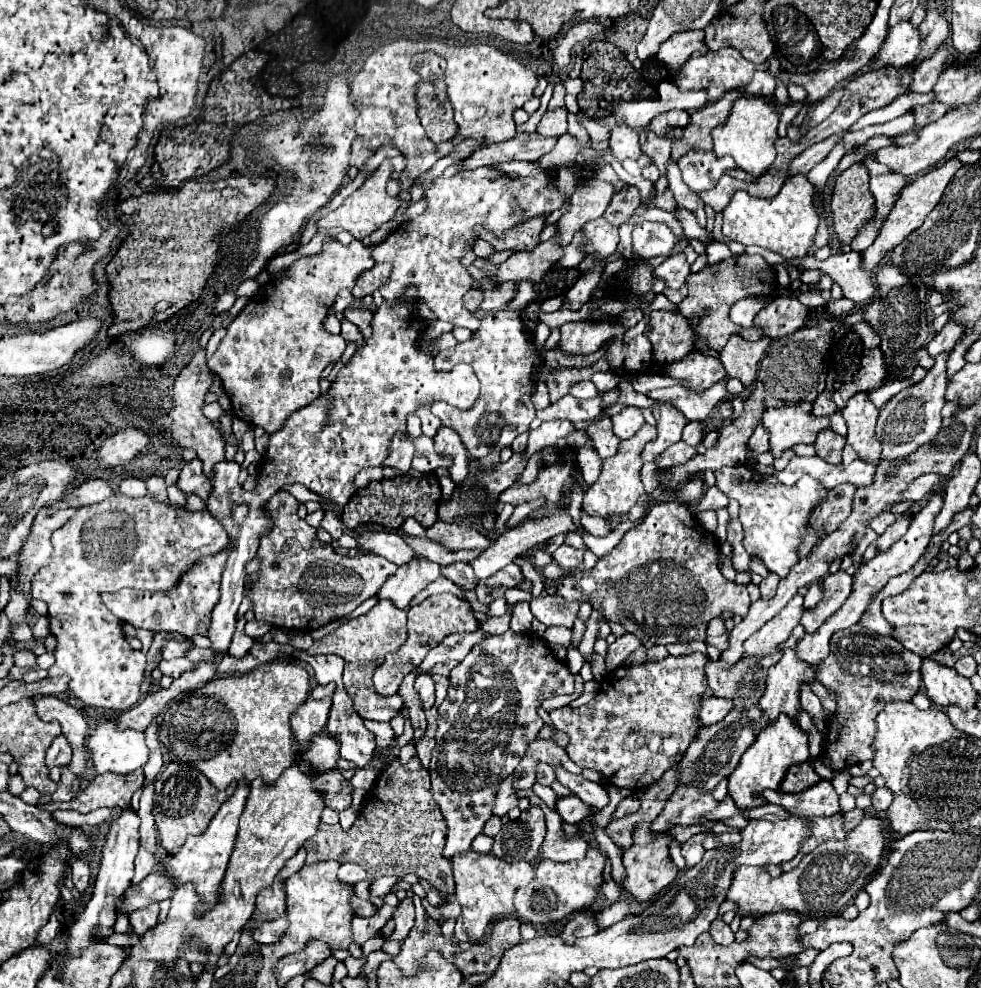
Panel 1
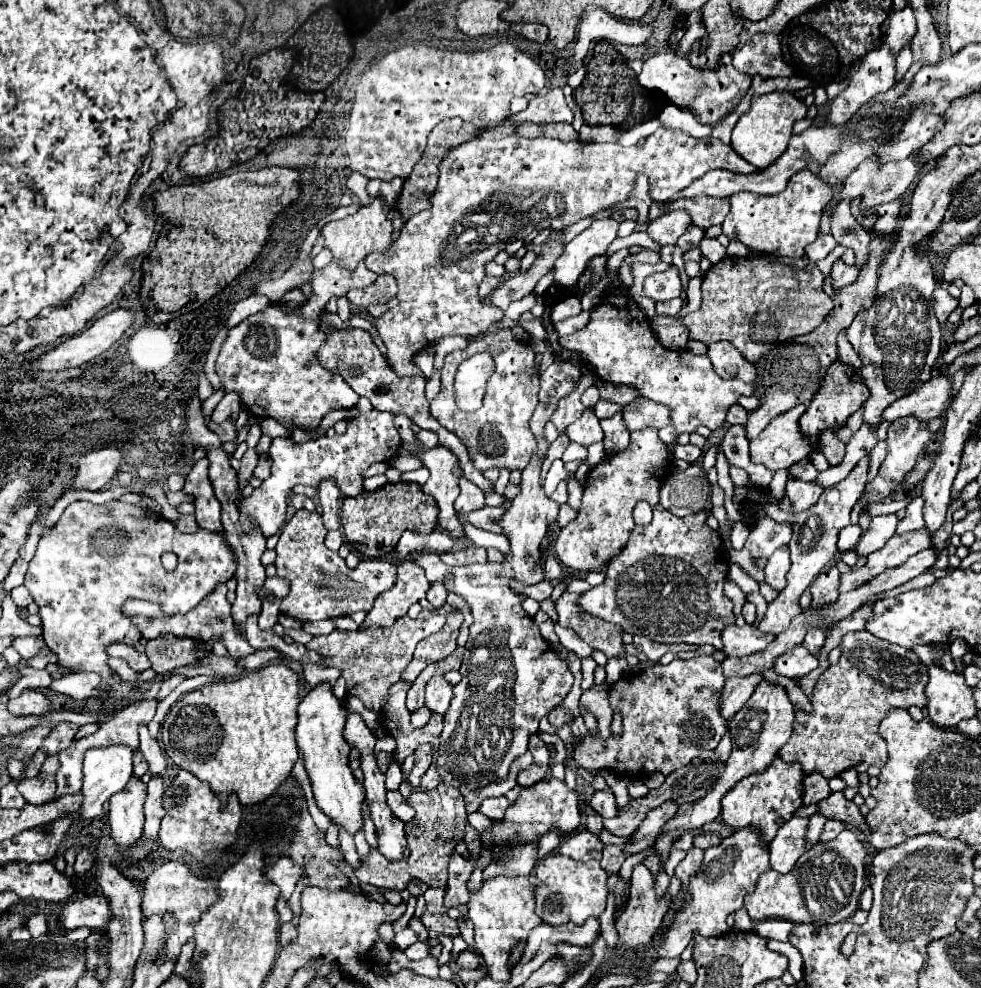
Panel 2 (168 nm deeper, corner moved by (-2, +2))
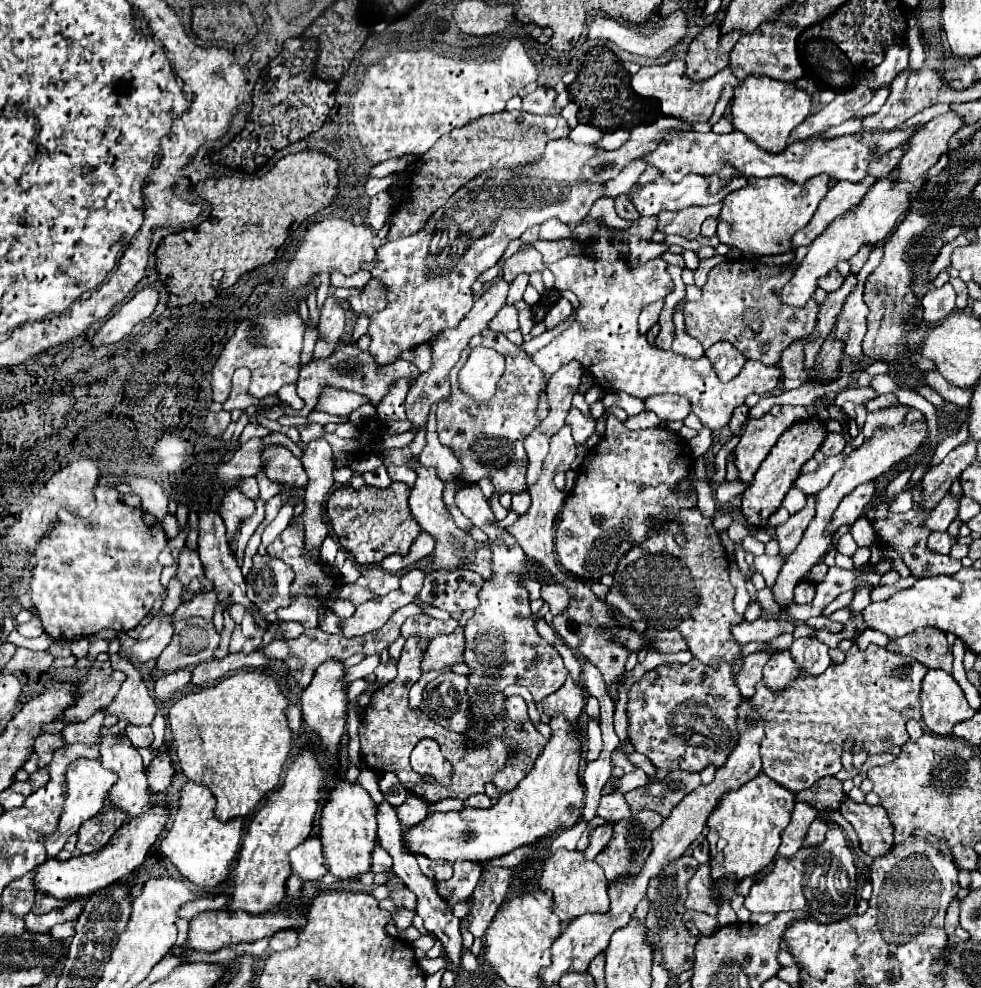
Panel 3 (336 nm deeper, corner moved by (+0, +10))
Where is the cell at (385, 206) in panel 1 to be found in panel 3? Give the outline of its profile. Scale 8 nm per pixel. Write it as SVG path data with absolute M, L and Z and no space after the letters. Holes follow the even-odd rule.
M326 218L326 220L310 226L284 276L286 288L292 290L300 284L306 284L310 280L310 276L316 276L320 272L330 272L332 268L340 270L346 276L358 272L362 266L366 266L368 262L372 262L376 258L376 246L374 246L376 240L374 238L376 238L376 232L370 226L346 222L340 218Z

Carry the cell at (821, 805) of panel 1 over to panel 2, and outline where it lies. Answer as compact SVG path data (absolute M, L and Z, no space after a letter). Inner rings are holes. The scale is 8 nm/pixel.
M832 792L828 798L818 802L818 808L824 818L840 820L848 826L858 828L860 832L864 832L868 836L868 824L864 822L864 814L852 800L846 800L842 792Z

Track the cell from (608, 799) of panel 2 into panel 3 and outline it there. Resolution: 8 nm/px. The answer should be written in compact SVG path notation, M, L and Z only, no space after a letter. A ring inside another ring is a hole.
M610 792L610 794L604 794L600 798L600 806L598 806L598 812L596 814L600 818L604 818L604 820L618 822L618 820L630 816L630 808L624 802L624 796L620 792Z

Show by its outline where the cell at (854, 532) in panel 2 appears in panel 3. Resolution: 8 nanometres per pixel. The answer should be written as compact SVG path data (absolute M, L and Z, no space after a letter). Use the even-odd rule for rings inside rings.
M904 470L900 476L896 476L896 478L888 484L888 488L886 488L888 500L894 498L894 496L898 496L898 494L906 488L906 484L908 484L908 480L910 480L910 474L912 474L912 470Z

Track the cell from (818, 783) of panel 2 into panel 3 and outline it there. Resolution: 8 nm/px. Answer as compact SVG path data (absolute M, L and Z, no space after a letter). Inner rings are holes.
M834 776L820 778L814 786L796 794L796 802L808 802L818 810L838 810L842 798L842 782Z

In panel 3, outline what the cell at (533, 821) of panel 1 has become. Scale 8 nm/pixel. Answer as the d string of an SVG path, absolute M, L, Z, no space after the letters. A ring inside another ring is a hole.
M486 866L482 870L480 882L472 894L474 906L470 916L470 932L474 936L478 938L484 936L484 930L490 924L490 918L496 914L500 902L506 898L512 880L514 880L514 868Z

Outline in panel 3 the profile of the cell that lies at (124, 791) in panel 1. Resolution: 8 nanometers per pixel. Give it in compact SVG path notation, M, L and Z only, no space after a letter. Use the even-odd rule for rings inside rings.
M128 726L126 728L126 736L130 738L130 742L132 742L132 746L136 750L148 748L152 744L152 740L154 740L150 726Z

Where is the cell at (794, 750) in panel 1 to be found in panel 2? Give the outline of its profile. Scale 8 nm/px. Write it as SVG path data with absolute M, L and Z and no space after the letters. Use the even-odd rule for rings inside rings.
M776 758L768 770L764 774L754 774L748 776L744 780L740 780L726 796L722 802L722 812L720 812L720 820L732 828L734 832L746 826L752 826L754 830L758 830L762 834L764 846L768 846L778 828L788 822L794 812L802 806L802 792L804 792L804 784L802 784L802 770L800 764L786 764L784 760Z

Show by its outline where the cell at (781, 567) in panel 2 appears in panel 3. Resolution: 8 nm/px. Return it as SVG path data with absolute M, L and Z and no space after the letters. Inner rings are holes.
M810 496L810 502L796 514L792 514L784 524L776 526L776 540L780 544L780 558L788 558L788 554L792 554L800 542L802 530L808 526L810 518L814 516L814 498Z

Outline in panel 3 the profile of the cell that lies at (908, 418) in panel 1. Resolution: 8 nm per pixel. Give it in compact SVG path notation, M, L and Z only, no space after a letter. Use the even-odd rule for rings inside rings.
M876 480L860 484L854 492L850 492L842 502L838 504L838 510L834 512L834 522L830 524L830 530L838 530L842 524L854 524L856 518L864 512L864 508L872 502L876 492Z

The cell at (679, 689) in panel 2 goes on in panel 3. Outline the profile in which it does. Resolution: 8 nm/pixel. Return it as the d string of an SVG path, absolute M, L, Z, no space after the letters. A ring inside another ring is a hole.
M692 658L688 664L662 664L646 672L638 682L628 690L628 740L634 744L634 750L644 754L660 770L690 770L700 772L708 764L720 766L734 742L738 740L736 732L736 706L742 700L738 686L732 676L732 666L724 658L714 658L712 666Z

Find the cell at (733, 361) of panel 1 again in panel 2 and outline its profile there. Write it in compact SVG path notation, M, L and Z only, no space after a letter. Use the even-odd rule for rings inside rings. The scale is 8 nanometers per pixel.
M714 342L708 346L708 358L720 378L740 378L746 384L756 378L756 366L748 364L730 342Z

